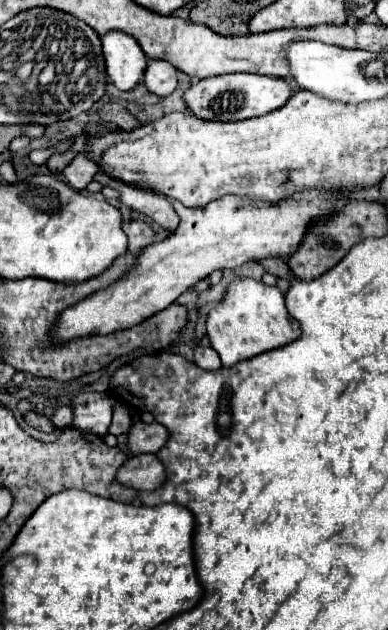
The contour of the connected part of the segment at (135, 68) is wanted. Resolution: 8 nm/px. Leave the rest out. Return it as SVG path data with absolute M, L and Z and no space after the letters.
M110 31L102 35L102 49L106 59L106 73L120 91L132 91L148 67L148 59L140 45L124 33Z

